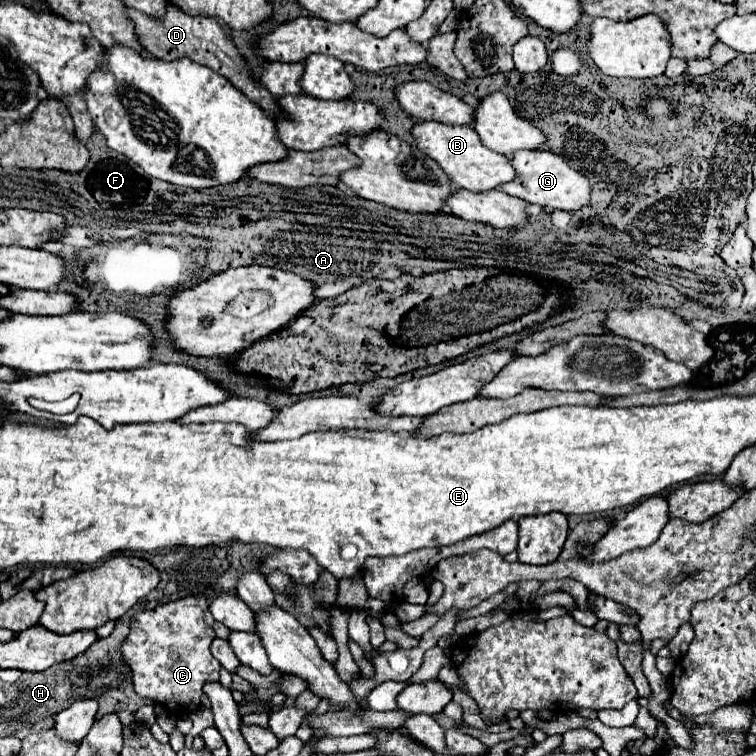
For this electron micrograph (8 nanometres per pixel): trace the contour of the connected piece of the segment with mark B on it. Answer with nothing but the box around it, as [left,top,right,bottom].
[411,121,515,189]

